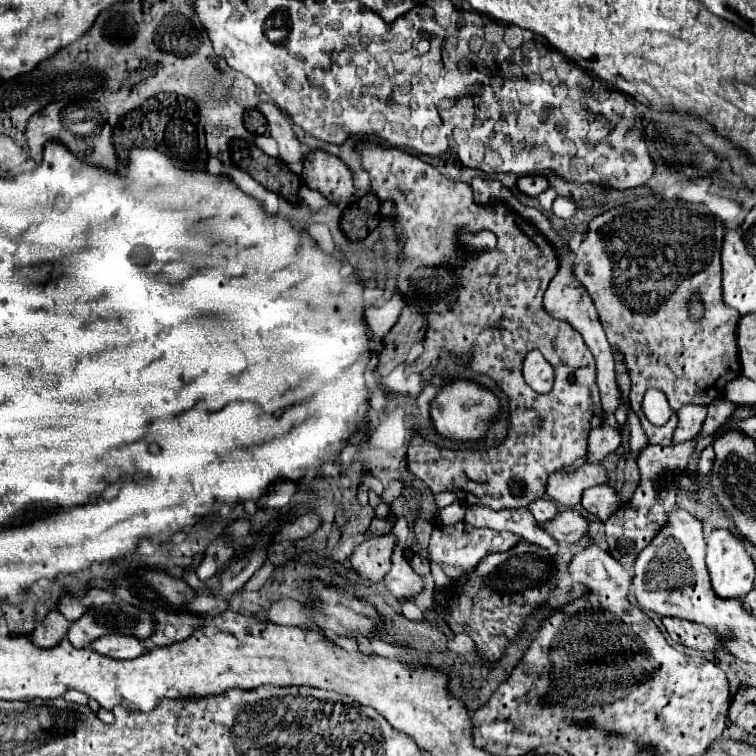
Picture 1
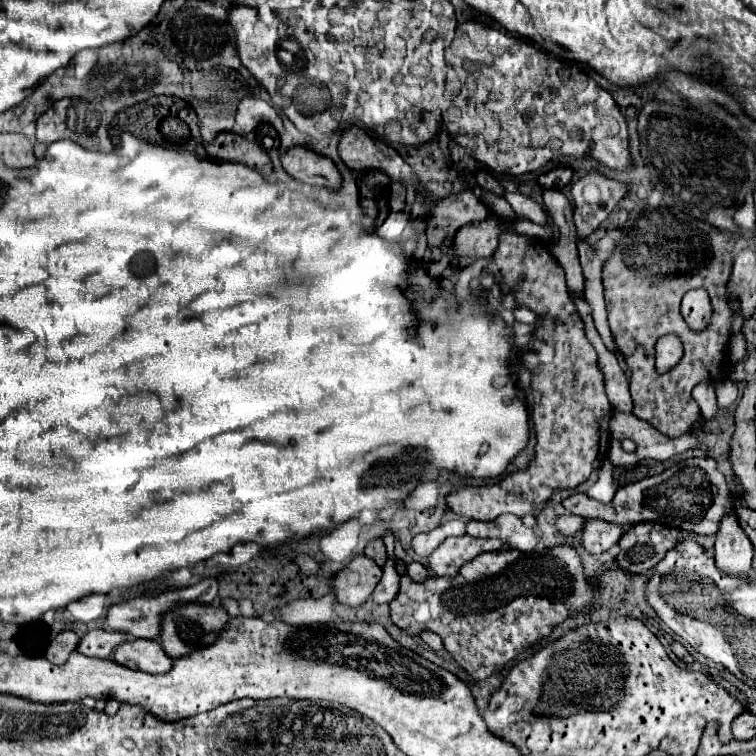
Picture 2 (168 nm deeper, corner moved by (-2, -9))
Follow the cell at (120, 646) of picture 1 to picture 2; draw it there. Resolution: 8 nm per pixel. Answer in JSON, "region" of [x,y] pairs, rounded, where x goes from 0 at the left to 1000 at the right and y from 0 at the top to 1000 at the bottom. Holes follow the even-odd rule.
{"region":[[[206,847],[164,849],[156,854],[151,873],[167,884],[188,886],[196,892],[220,892],[230,878],[230,873],[214,860]]]}

